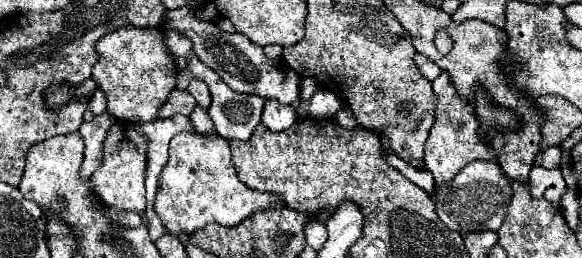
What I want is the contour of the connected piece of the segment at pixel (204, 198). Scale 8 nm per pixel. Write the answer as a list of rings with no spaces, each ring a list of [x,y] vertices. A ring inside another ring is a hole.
[[[180,133],[170,141],[170,159],[160,175],[156,193],[156,215],[172,235],[194,233],[210,223],[234,227],[256,211],[284,209],[286,203],[280,195],[248,189],[238,177],[232,165],[230,147],[220,135],[194,135]]]

